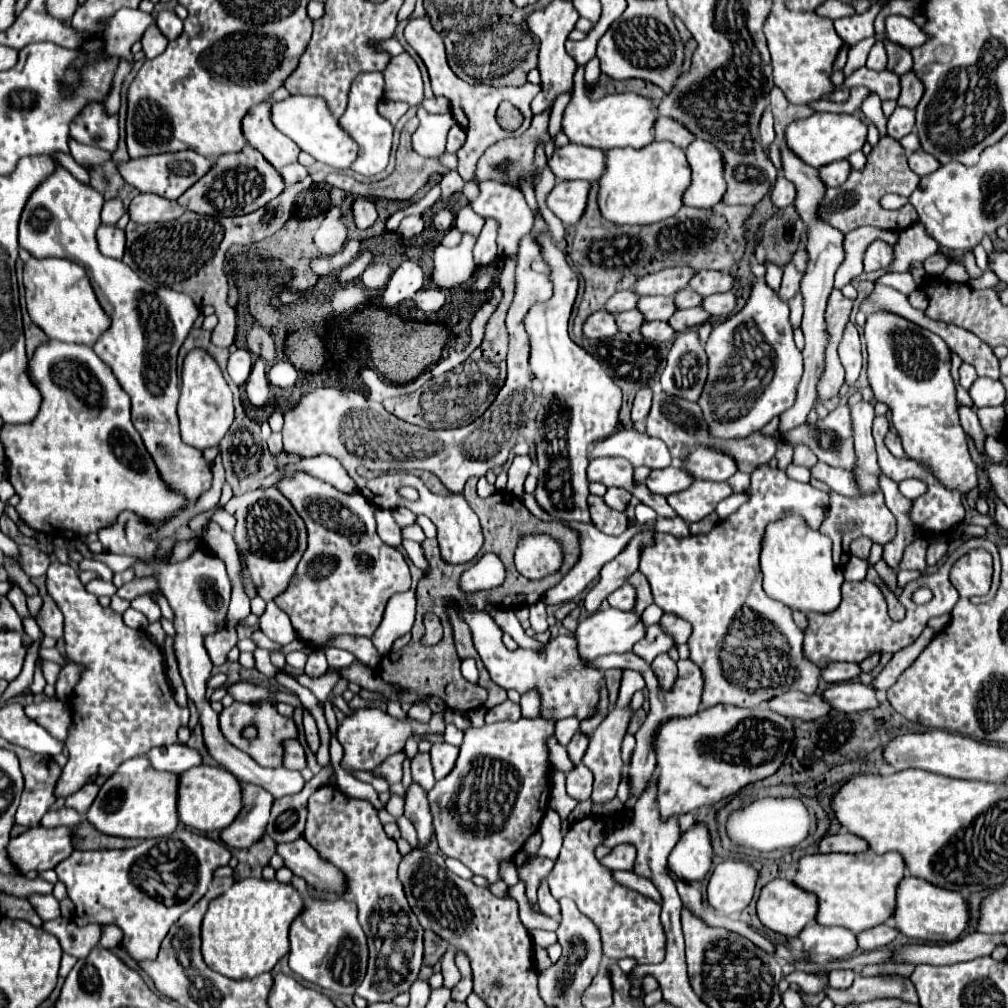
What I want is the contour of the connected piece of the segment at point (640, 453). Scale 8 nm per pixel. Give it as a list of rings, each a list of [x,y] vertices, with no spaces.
[[[636,429],[616,431],[614,435],[606,437],[600,443],[596,443],[592,447],[592,457],[624,457],[634,467],[636,465],[646,465],[650,469],[664,469],[664,467],[670,465],[670,451],[668,451],[668,447],[660,439],[652,439],[648,433],[638,433]]]

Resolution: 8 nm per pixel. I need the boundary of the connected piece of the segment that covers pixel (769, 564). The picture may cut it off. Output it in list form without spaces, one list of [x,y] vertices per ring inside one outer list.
[[[798,515],[784,517],[766,527],[760,567],[764,573],[764,591],[790,609],[828,613],[840,603],[840,585],[844,577],[832,561],[832,541],[820,531],[810,529]]]

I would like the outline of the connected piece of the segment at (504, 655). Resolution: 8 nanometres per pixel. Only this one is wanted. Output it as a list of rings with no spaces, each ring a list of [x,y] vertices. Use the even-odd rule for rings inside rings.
[[[458,607],[456,613],[468,623],[472,631],[474,647],[480,659],[484,661],[494,683],[498,683],[504,689],[516,689],[518,693],[524,693],[528,689],[538,689],[542,695],[540,713],[546,719],[558,721],[558,719],[576,715],[582,721],[584,717],[592,715],[598,703],[598,691],[604,685],[604,673],[598,669],[586,667],[586,663],[576,653],[576,639],[572,635],[560,635],[548,641],[542,653],[520,649],[520,647],[516,651],[510,651],[502,643],[502,629],[486,611]]]

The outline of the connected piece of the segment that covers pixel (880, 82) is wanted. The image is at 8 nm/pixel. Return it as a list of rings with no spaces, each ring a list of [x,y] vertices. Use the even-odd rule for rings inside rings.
[[[866,67],[858,69],[854,75],[850,75],[848,79],[845,79],[844,83],[840,86],[836,86],[835,90],[841,88],[851,89],[857,86],[868,87],[868,89],[874,89],[882,101],[888,101],[888,99],[898,99],[898,93],[900,93],[900,79],[898,75],[890,73],[890,71],[870,71]]]

